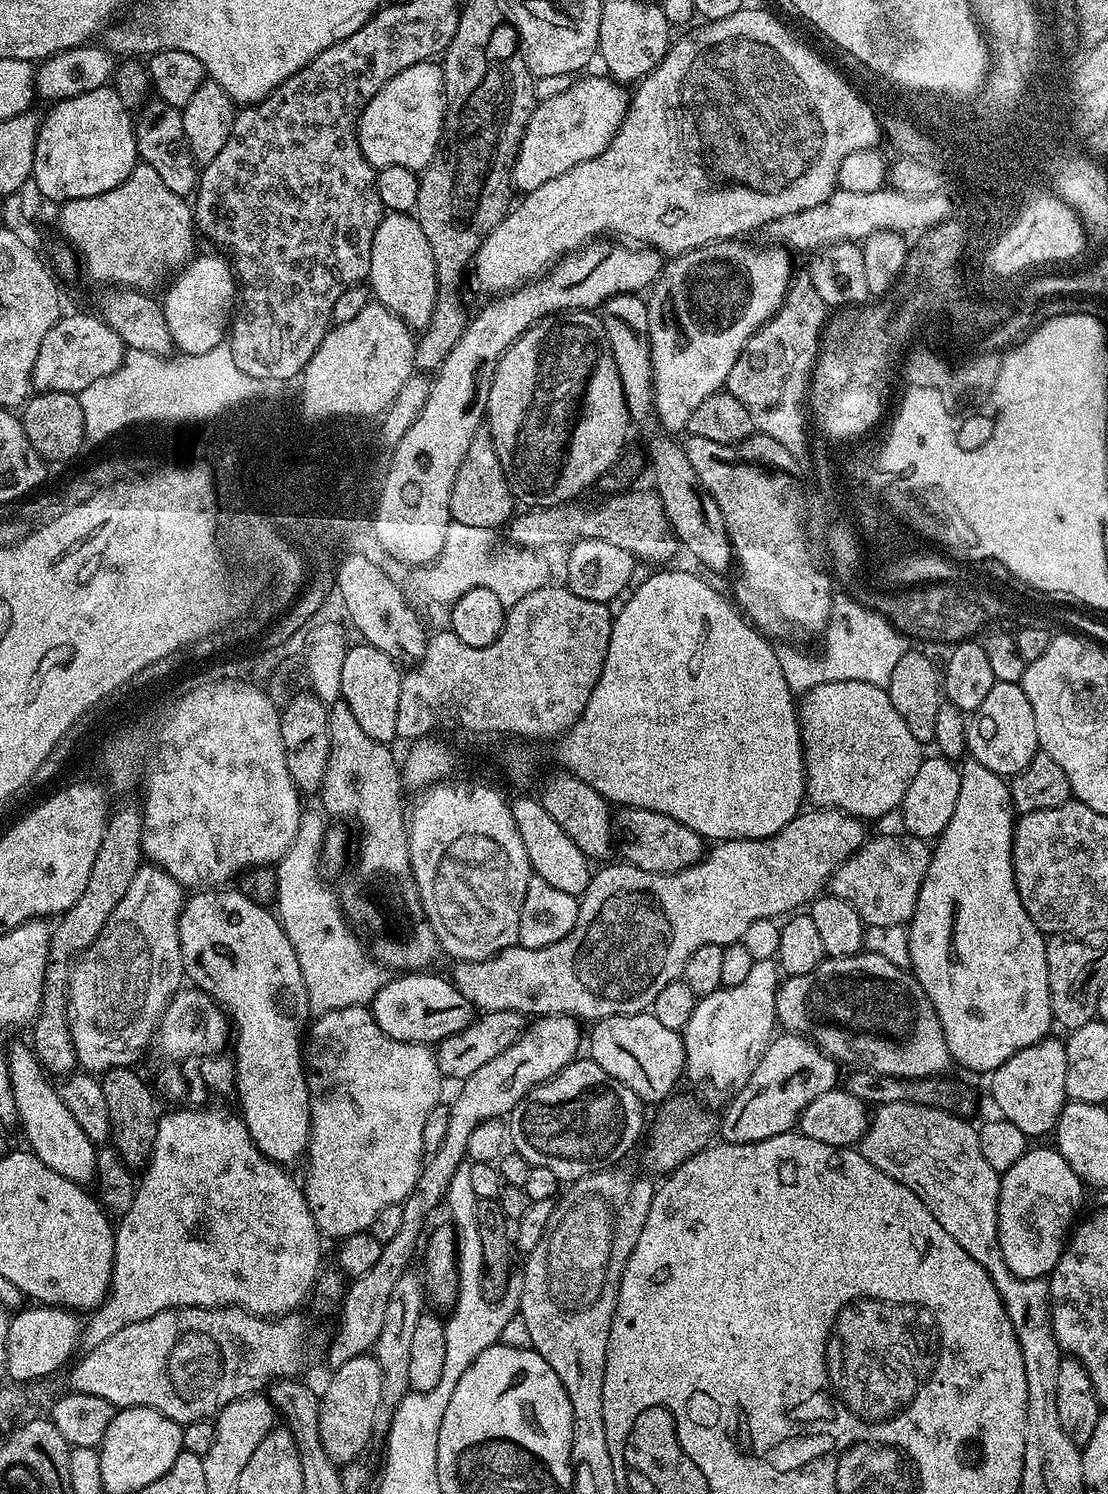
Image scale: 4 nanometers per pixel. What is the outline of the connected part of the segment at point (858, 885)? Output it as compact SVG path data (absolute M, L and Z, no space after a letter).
M910 835L903 837L904 844L896 836L876 836L865 839L864 844L832 875L831 895L842 898L858 910L865 925L907 925L918 902L918 890L928 872L930 848L925 841Z

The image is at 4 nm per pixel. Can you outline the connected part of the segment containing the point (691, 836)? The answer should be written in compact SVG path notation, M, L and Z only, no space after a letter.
M617 807L612 818L612 834L615 847L618 849L618 852L620 848L621 854L624 855L621 857L627 863L638 866L642 870L650 870L651 872L680 872L684 868L689 868L691 864L697 864L700 857L705 855L706 852L705 841L699 834L686 826L682 826L682 822L678 822L666 814L658 814L654 810Z

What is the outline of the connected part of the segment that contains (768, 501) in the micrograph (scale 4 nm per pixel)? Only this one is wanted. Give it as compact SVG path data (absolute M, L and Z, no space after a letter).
M688 436L686 442L688 444L683 445L686 458L690 460L690 466L694 466L700 485L712 495L714 502L718 502L718 510L722 510L735 563L740 563L740 572L744 575L736 580L734 600L739 611L753 628L769 638L788 636L795 628L823 633L832 613L834 581L827 571L816 572L816 568L812 568L812 560L808 560L808 548L804 548L804 536L800 536L800 524L796 524L792 500L788 500L788 492L784 492L784 488L792 488L792 484L788 484L784 476L772 476L772 472L764 472L764 468L752 468L752 462L761 461L761 455L756 455L756 448L741 451L735 444L710 442L710 438L697 436Z

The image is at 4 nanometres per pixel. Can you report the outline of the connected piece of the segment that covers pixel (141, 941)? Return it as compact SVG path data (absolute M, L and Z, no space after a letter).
M145 863L138 870L134 882L130 882L130 890L126 890L122 902L114 906L114 914L110 914L106 926L102 926L102 934L98 934L96 941L77 955L68 987L68 1021L76 1058L83 1071L103 1074L111 1068L135 1065L144 1047L153 1043L160 1015L186 980L178 938L178 922L185 899L184 885L155 864Z

